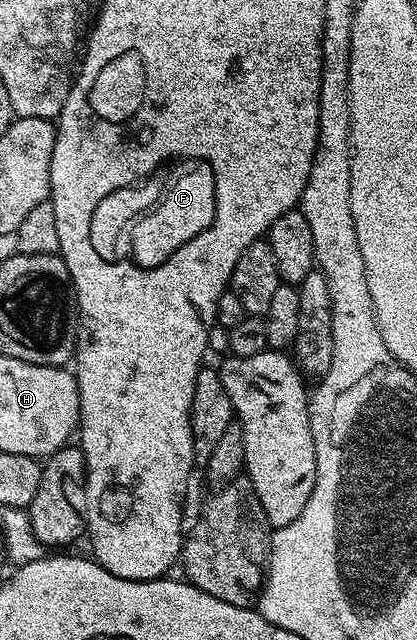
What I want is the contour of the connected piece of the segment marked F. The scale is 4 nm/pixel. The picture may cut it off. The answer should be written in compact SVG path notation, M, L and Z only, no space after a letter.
M183 158L175 161L170 168L167 174L159 173L133 186L125 186L112 192L96 208L94 218L90 221L90 243L101 258L122 260L127 254L130 257L127 259L133 265L147 268L158 266L184 244L188 244L188 240L200 236L200 232L209 228L216 212L216 180L212 164L208 164L202 158Z

